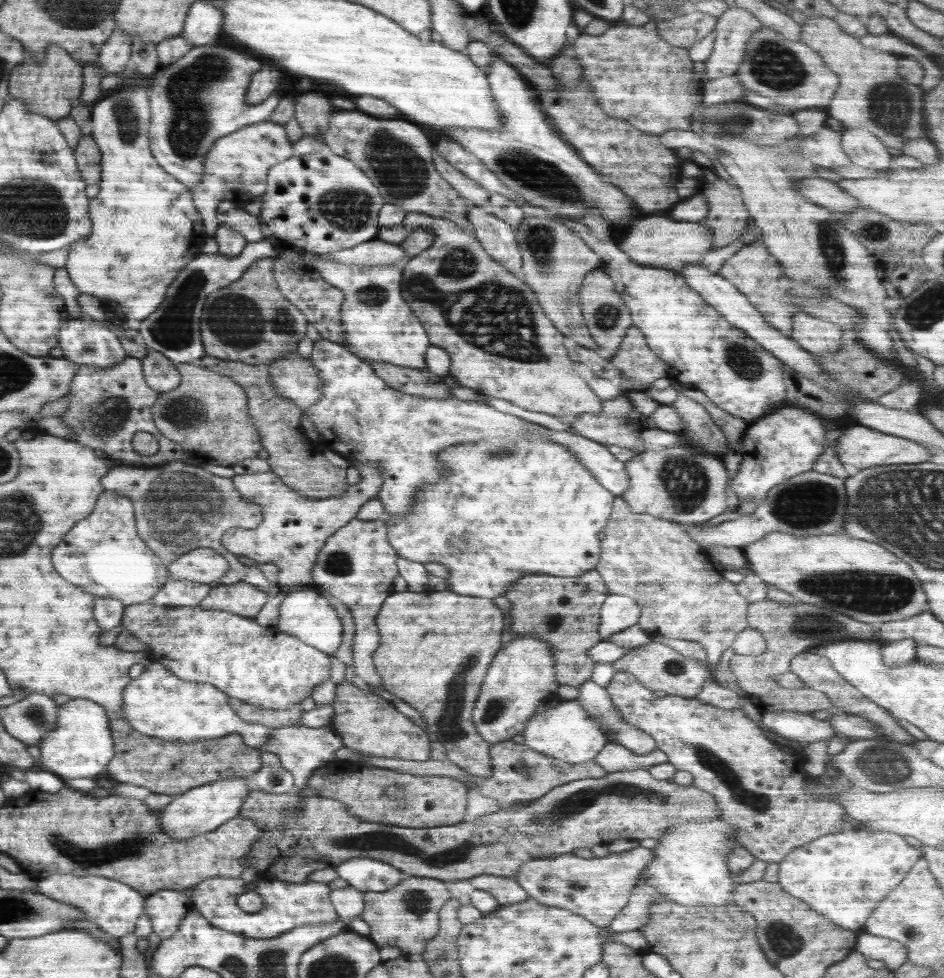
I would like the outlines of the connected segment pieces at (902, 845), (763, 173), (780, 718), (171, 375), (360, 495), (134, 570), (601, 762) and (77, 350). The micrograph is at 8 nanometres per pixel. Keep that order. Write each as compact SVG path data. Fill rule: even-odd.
M860 829L828 833L790 851L780 861L779 884L835 925L859 933L876 905L900 884L920 854L922 850L910 846L900 834Z
M825 125L812 136L791 137L776 146L754 146L744 140L738 142L734 136L714 136L710 140L722 150L720 162L740 188L746 210L760 228L766 250L779 263L781 272L797 284L827 291L830 298L860 312L862 320L853 328L856 340L878 358L901 364L888 332L893 324L892 314L884 307L887 293L873 259L856 234L840 226L830 209L798 194L800 179L810 178L822 167L829 169L851 163L842 148L842 133Z
M761 711L760 722L778 737L801 744L830 740L836 734L828 720L818 720L809 713Z
M148 349L141 362L144 365L146 384L159 394L171 392L180 384L181 374L174 362L163 354Z
M348 460L349 466L358 470L355 484L349 485L344 494L330 499L314 500L298 494L272 470L268 472L234 475L234 489L246 500L255 500L263 512L263 520L254 529L232 527L222 536L221 544L228 552L236 556L247 556L259 564L272 562L280 568L278 584L283 592L306 590L314 587L312 568L317 560L318 552L339 528L354 519L358 510L371 498L378 496L382 478L380 468L372 462L354 462Z
M102 492L102 498L98 497L98 510L93 510L86 517L86 522L78 522L57 548L52 551L52 564L56 572L66 579L66 582L73 583L75 587L89 591L98 597L112 597L122 602L124 606L142 604L151 598L162 588L162 585L169 580L167 565L162 562L159 556L152 552L141 539L136 530L135 514L132 503L128 496L122 496L118 492Z
M608 742L603 750L593 759L606 773L624 770L650 769L658 764L669 762L664 752L654 750L650 755L639 756L627 750L620 743Z
M60 328L62 354L74 366L106 370L120 365L128 356L108 328Z

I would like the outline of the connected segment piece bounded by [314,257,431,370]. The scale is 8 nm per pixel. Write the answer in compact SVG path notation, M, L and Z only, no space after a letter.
M407 257L390 266L356 266L317 260L314 268L324 281L344 292L345 300L340 310L340 317L342 317L345 338L347 339L345 344L352 354L362 360L368 359L396 366L416 368L416 370L426 370L426 351L431 345L428 342L429 337L424 326L418 321L418 317L414 316L410 306L402 298L400 289L402 272L405 263L409 260L410 258Z

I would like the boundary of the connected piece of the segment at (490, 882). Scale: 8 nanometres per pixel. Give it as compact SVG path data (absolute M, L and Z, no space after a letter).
M484 874L470 878L469 881L474 889L492 894L500 906L518 904L518 902L524 902L531 897L512 877Z

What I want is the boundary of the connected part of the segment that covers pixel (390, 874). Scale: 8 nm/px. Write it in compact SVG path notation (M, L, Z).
M370 858L346 860L334 869L339 879L346 881L349 887L362 892L384 892L412 878L390 864Z

